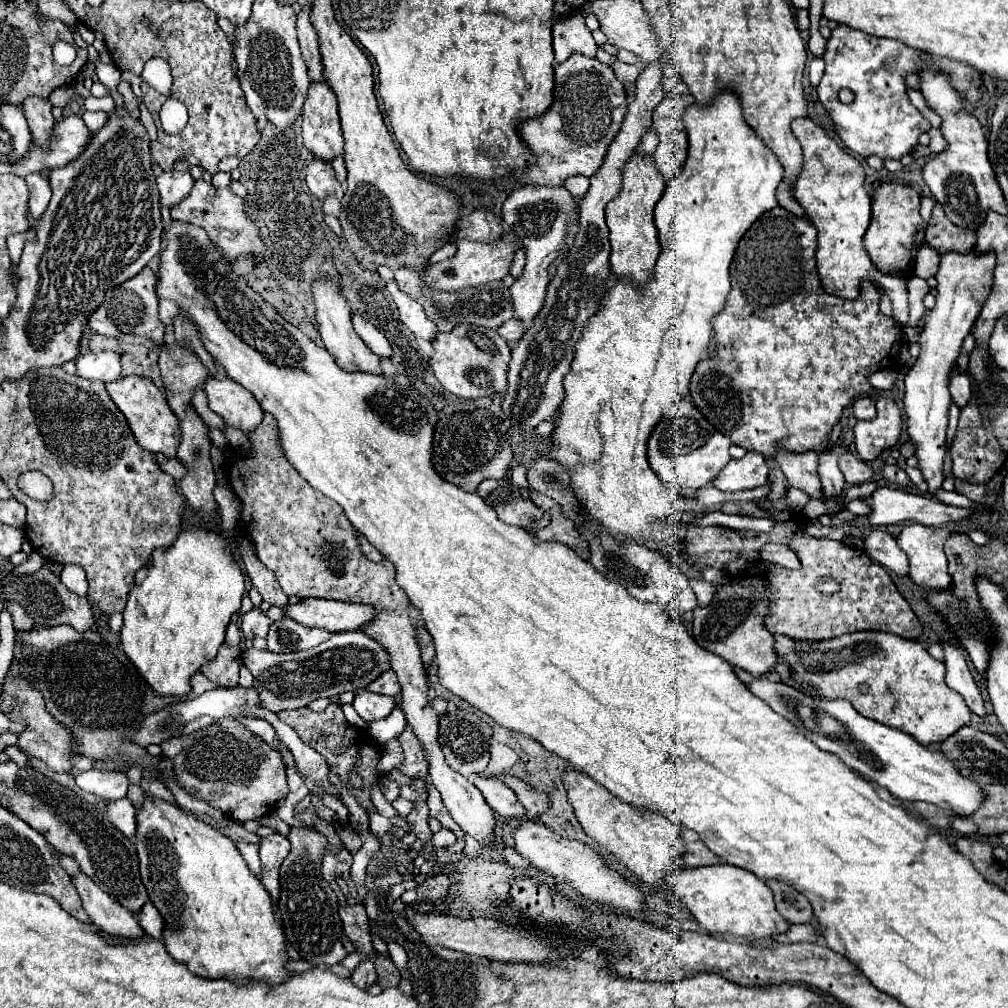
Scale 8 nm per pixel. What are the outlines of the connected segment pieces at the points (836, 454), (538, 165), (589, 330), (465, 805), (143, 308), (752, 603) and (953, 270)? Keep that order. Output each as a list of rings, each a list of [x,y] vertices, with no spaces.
[[[831,446],[819,454],[819,478],[827,498],[837,498],[843,492],[845,478],[839,468],[839,458],[847,452],[847,446]]]
[[[571,54],[565,62],[555,64],[553,106],[541,118],[527,120],[519,126],[521,138],[529,144],[529,148],[537,156],[535,166],[531,166],[523,172],[523,182],[535,184],[535,186],[561,186],[569,176],[575,176],[575,174],[591,176],[601,166],[607,146],[619,132],[619,126],[621,126],[625,114],[627,114],[625,86],[615,78],[615,72],[611,66],[601,64],[597,58],[585,58],[583,54]]]
[[[731,90],[725,92],[717,92],[713,102],[709,104],[691,104],[687,106],[685,114],[683,114],[683,124],[687,128],[687,136],[689,136],[689,152],[687,152],[687,160],[681,168],[681,172],[665,184],[663,196],[659,200],[659,204],[655,206],[655,226],[659,228],[659,242],[661,242],[661,256],[655,264],[655,278],[647,284],[647,288],[637,290],[631,282],[627,280],[617,280],[615,286],[609,290],[609,296],[603,298],[603,306],[601,310],[591,318],[591,322],[587,322],[587,326],[583,328],[583,336],[577,342],[575,348],[575,358],[571,364],[571,372],[565,376],[565,400],[561,404],[561,418],[559,424],[555,428],[555,446],[553,446],[553,454],[555,460],[561,466],[567,466],[567,470],[571,470],[571,480],[575,482],[575,490],[579,490],[579,498],[583,498],[583,506],[587,506],[587,512],[601,522],[603,530],[615,534],[617,538],[623,536],[631,536],[631,538],[643,538],[643,544],[653,546],[659,544],[659,532],[663,528],[663,522],[673,514],[673,504],[665,492],[665,486],[661,484],[661,480],[657,478],[657,474],[651,470],[649,462],[647,462],[647,438],[651,434],[651,426],[655,426],[655,420],[659,420],[663,414],[667,414],[669,406],[681,398],[685,398],[689,394],[689,380],[691,374],[697,366],[697,362],[705,356],[705,348],[711,340],[711,318],[723,308],[723,302],[731,290],[729,284],[729,264],[733,260],[733,252],[741,240],[741,236],[749,230],[749,226],[767,210],[775,208],[777,202],[777,188],[783,180],[783,166],[779,162],[779,158],[775,156],[773,150],[767,148],[767,144],[763,142],[763,138],[759,138],[755,134],[755,130],[745,122],[743,118],[743,108],[741,108],[741,100],[737,94],[733,94]]]
[[[265,414],[261,424],[247,434],[247,438],[251,442],[247,456],[229,454],[229,458],[235,458],[235,462],[229,464],[229,480],[235,496],[241,500],[241,520],[247,526],[247,536],[255,546],[257,558],[275,572],[277,582],[287,596],[297,596],[301,600],[329,598],[371,604],[377,610],[377,620],[367,626],[367,634],[379,638],[391,654],[391,668],[399,676],[401,684],[401,710],[423,746],[429,762],[429,780],[441,792],[445,808],[461,830],[477,838],[479,844],[493,848],[495,812],[473,782],[447,766],[441,746],[437,744],[439,714],[431,706],[435,692],[429,686],[427,672],[421,662],[415,622],[411,618],[411,602],[395,582],[393,562],[371,562],[361,552],[359,534],[343,514],[341,506],[317,490],[311,490],[303,478],[295,474],[277,442],[277,426],[271,414]]]
[[[145,266],[135,278],[129,278],[127,282],[123,282],[121,286],[115,286],[111,290],[107,290],[103,306],[107,308],[107,318],[113,320],[113,324],[119,328],[121,324],[121,332],[125,336],[147,336],[149,340],[155,342],[157,348],[163,348],[163,324],[159,322],[157,316],[157,296],[155,296],[155,272]]]
[[[743,578],[721,586],[713,594],[709,606],[697,606],[693,610],[693,638],[701,648],[751,672],[755,678],[771,672],[779,654],[775,650],[773,634],[763,626],[763,620],[769,614],[769,596],[769,584],[763,582],[763,578]]]
[[[969,250],[965,254],[947,252],[941,254],[937,278],[937,304],[925,316],[925,326],[919,334],[919,358],[909,368],[905,376],[905,413],[906,429],[909,438],[917,448],[919,470],[927,480],[929,489],[939,490],[943,484],[943,458],[945,458],[945,430],[947,430],[947,412],[951,404],[951,394],[947,392],[949,372],[955,364],[963,338],[971,332],[975,318],[985,304],[991,290],[991,276],[995,270],[995,254],[993,252],[975,252]]]

